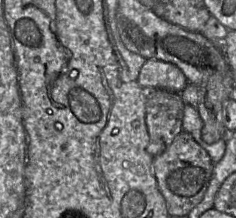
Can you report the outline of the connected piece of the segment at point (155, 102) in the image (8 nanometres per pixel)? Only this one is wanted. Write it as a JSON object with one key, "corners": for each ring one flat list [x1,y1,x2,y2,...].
{"corners":[[142,87,146,125,149,134,148,153,158,156,182,131,184,101,180,93,167,89]]}

